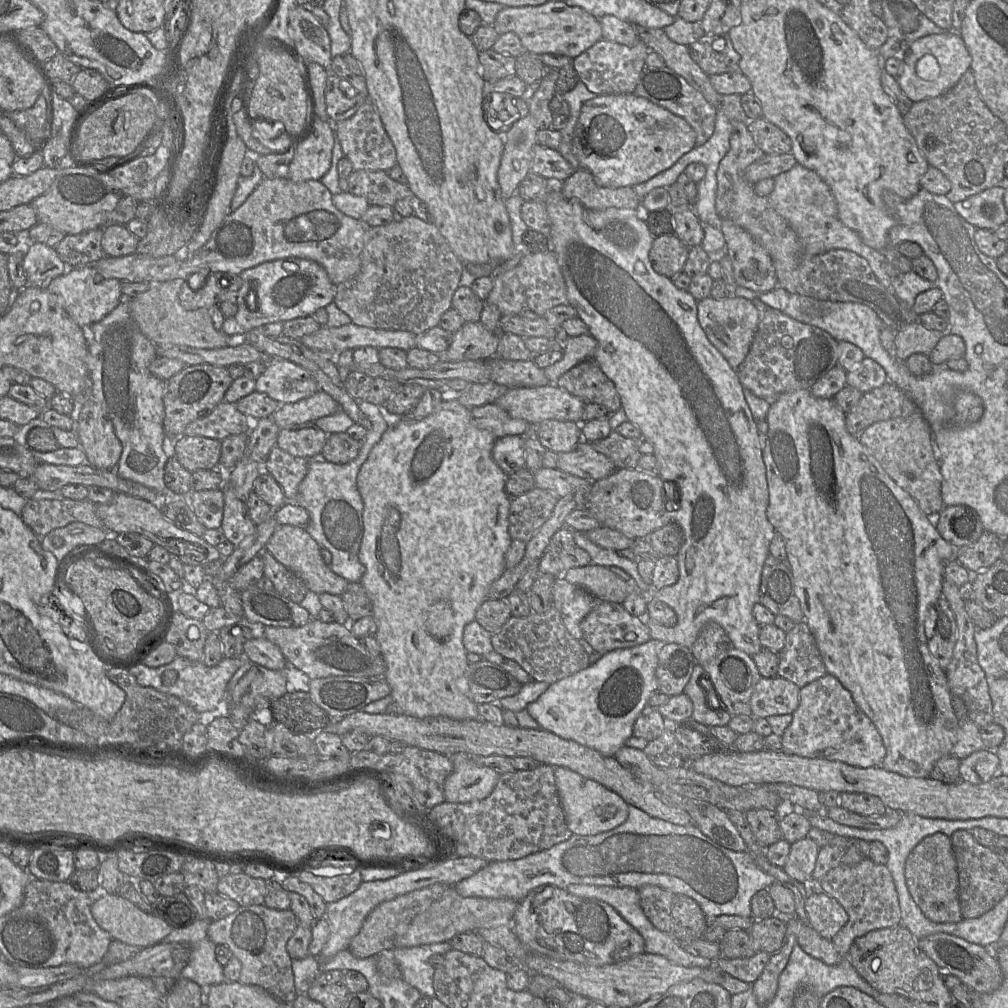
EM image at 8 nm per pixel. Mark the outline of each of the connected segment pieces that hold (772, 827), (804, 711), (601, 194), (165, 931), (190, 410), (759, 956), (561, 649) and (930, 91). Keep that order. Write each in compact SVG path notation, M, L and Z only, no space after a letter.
M765 808L753 809L745 812L745 818L753 835L762 848L781 840L780 812Z
M830 673L800 688L799 706L782 735L783 752L807 758L823 758L851 766L880 766L886 749L869 717L857 706L852 694Z
M578 168L562 183L562 193L566 198L578 200L591 210L624 208L644 214L641 199L632 187L609 188L599 185L592 174Z
M100 892L97 896L94 896L94 901L91 905L91 913L97 924L103 930L107 931L112 939L141 948L160 943L173 929L158 915L144 912L136 905L117 894Z
M198 364L186 366L166 382L163 397L165 416L163 428L168 439L177 439L184 434L189 423L195 419L209 414L224 400L224 395L233 379L227 367L212 364Z
M759 951L748 958L727 959L718 957L713 961L713 964L720 972L752 985L762 974L770 956L766 952Z
M552 605L541 614L511 616L491 637L494 651L518 663L534 681L553 684L590 666L590 655L566 629L557 608Z
M953 30L918 38L904 46L902 71L895 77L905 95L913 102L940 96L953 88L970 69L972 57L959 34Z

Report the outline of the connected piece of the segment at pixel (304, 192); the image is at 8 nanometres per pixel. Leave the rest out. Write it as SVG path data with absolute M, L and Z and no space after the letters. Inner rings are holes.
M264 178L243 204L223 219L208 241L188 258L180 260L175 255L152 257L134 253L119 257L104 256L93 263L93 267L104 278L161 283L173 279L185 280L200 270L239 275L243 270L263 262L295 257L320 264L331 283L337 286L359 273L364 236L370 226L361 219L354 219L340 212L334 206L332 197L329 189L320 180L293 182L289 178Z

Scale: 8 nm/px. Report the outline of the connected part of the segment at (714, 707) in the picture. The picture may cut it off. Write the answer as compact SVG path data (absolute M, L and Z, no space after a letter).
M696 663L684 693L693 703L692 718L706 726L726 726L732 716L715 695L704 669Z

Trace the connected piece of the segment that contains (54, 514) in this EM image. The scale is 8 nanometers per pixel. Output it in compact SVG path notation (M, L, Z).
M28 499L20 517L38 537L43 537L50 531L72 522L82 522L106 530L95 513L95 503L89 499Z

